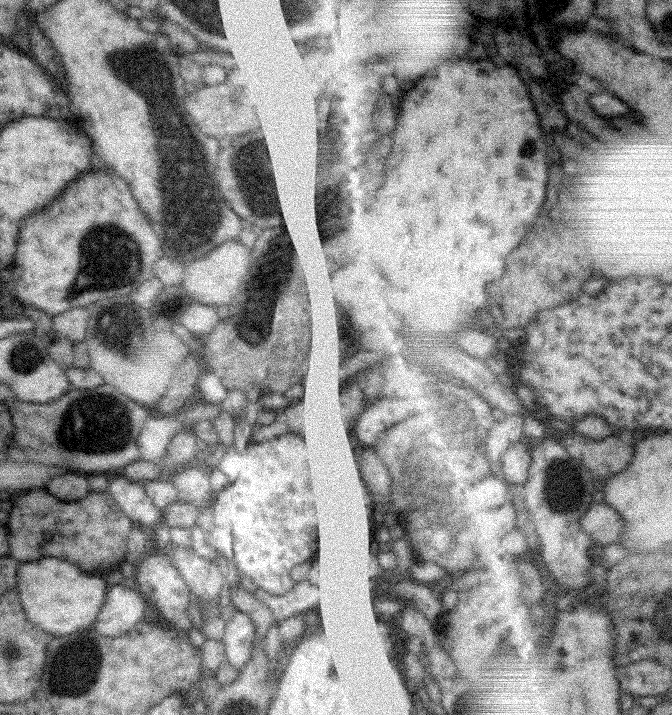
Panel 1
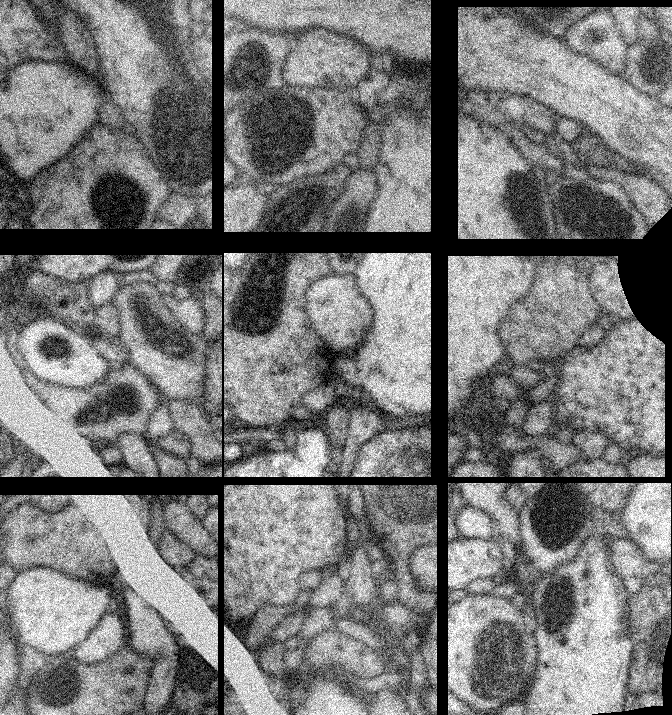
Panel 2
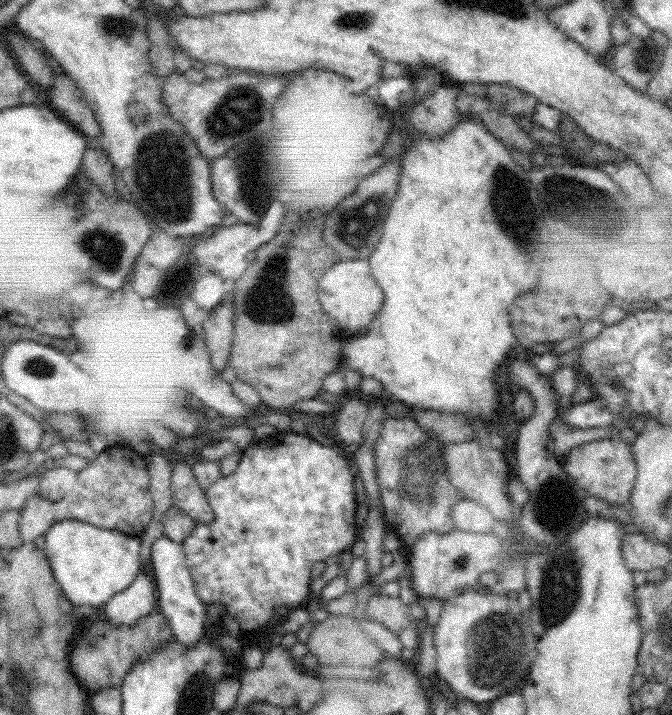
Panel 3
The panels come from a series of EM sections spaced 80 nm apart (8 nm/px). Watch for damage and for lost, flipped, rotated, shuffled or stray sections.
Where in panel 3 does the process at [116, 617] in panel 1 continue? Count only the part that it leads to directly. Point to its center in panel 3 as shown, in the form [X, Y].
[123, 611]

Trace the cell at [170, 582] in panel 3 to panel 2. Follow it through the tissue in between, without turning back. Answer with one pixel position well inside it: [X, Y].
[147, 635]

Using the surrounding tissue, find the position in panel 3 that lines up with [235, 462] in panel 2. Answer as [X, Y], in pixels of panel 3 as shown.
[253, 440]

